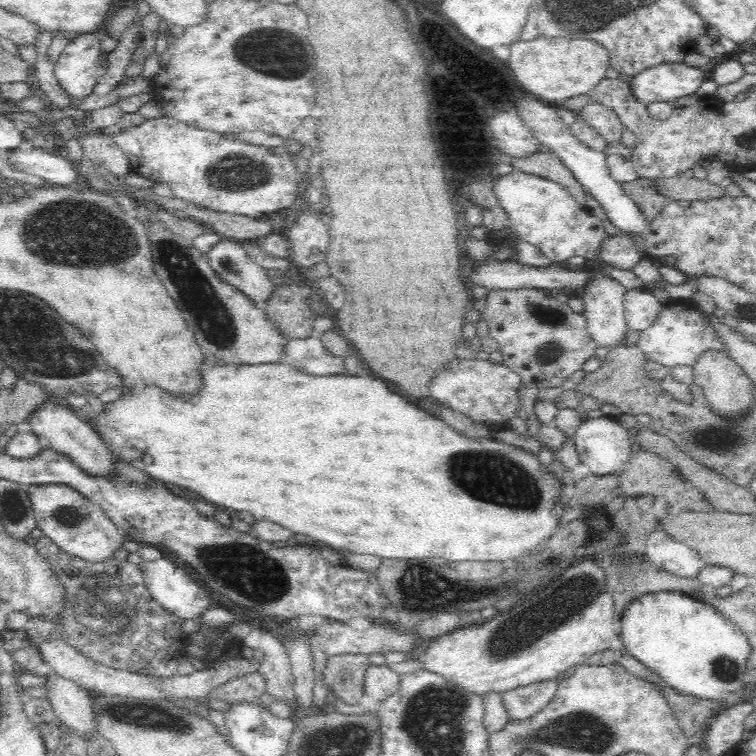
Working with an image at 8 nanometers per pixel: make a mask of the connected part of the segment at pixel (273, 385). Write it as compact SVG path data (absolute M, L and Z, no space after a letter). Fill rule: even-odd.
M280 361L257 365L222 365L218 363L213 367L210 366L204 368L204 372L201 372L201 377L202 388L200 388L200 392L196 392L196 394L194 394L192 398L188 398L188 400L186 400L186 398L182 398L182 396L172 396L172 394L166 394L166 392L162 392L158 386L150 385L146 386L146 388L142 390L142 394L140 394L140 396L138 396L138 394L134 394L134 392L124 392L124 394L122 394L120 398L116 400L116 402L106 404L104 412L102 412L100 416L94 415L94 417L90 418L88 423L101 436L101 439L105 442L116 460L121 460L130 466L134 466L134 468L138 468L138 470L142 470L142 472L145 472L145 474L148 475L151 480L159 482L160 484L164 482L164 484L176 484L176 486L182 486L182 488L186 488L186 490L196 492L196 494L198 494L202 500L206 500L207 503L212 502L213 505L216 504L216 506L224 506L224 508L230 508L230 510L236 510L236 512L242 512L242 510L244 510L244 512L250 512L250 514L252 514L256 520L272 520L272 522L276 522L276 524L280 524L280 526L288 528L288 530L290 530L290 532L294 532L294 534L304 534L304 536L310 536L310 538L314 538L314 540L326 542L326 546L336 548L336 550L340 550L340 553L343 554L373 554L381 559L389 558L392 560L432 560L434 558L444 558L444 560L447 560L448 566L453 563L462 563L466 561L483 563L509 563L514 562L514 560L521 559L528 554L532 554L532 552L539 549L554 534L556 528L559 526L559 520L562 516L563 508L566 506L565 502L567 500L567 496L560 488L561 482L559 480L560 474L558 472L553 471L549 466L540 464L537 456L534 456L521 448L498 442L492 438L492 436L486 438L468 438L467 436L456 432L456 430L454 430L451 426L448 426L448 424L446 424L443 420L440 420L440 418L434 418L434 416L429 415L426 412L422 412L422 410L418 410L415 404L410 404L410 402L413 401L408 400L408 402L406 402L402 396L398 396L398 394L390 392L390 390L386 388L384 380L378 380L378 378L374 378L374 376L371 374L364 374L362 376L352 376L346 374L312 376L311 374L306 374L305 372L299 371L298 369Z

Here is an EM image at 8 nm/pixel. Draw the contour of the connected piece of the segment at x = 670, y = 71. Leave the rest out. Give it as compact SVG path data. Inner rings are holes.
M676 62L644 69L631 78L629 85L634 98L648 105L656 101L674 102L682 96L693 95L705 80L700 68Z

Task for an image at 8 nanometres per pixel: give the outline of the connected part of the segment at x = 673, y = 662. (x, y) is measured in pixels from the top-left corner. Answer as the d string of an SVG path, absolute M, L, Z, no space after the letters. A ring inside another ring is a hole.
M676 591L643 594L627 604L621 616L621 638L626 654L656 673L674 690L702 700L718 700L734 695L748 685L744 671L751 653L746 635L731 620L702 600Z

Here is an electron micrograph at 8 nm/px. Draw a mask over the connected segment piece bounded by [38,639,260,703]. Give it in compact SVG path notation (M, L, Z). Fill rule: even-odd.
M66 640L40 641L38 651L42 660L52 666L54 672L58 672L62 678L74 681L78 686L87 689L93 694L110 695L112 698L130 697L139 699L139 702L168 700L170 702L182 702L192 697L206 697L218 687L222 687L225 682L236 677L241 677L246 673L250 674L259 670L260 663L256 659L232 658L226 662L207 665L206 668L194 671L189 675L176 673L169 677L154 677L148 674L133 673L127 670L115 669L97 663L84 656L81 651L70 646Z

